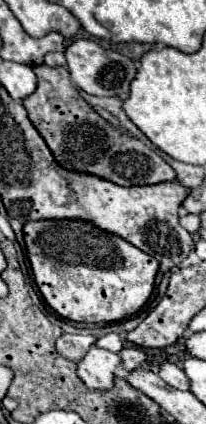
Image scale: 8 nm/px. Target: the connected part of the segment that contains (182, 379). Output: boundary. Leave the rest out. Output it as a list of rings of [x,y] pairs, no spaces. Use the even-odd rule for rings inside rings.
[[[163,361],[163,363],[159,365],[159,377],[161,377],[167,385],[171,385],[171,387],[175,387],[175,389],[187,389],[187,375],[185,375],[183,369],[177,367],[175,363]]]

